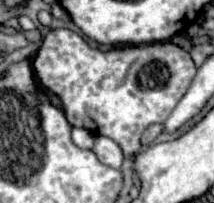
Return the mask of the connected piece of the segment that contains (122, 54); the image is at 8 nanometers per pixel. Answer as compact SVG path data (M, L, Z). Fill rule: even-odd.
M56 28L46 34L42 48L38 50L38 56L34 60L34 72L42 88L62 100L66 118L72 126L82 126L92 134L112 138L122 148L124 156L132 158L140 150L140 134L150 124L162 124L168 118L168 112L172 112L176 102L184 96L188 82L196 74L196 66L192 56L174 42L152 42L102 52L90 48L80 34L68 28Z

